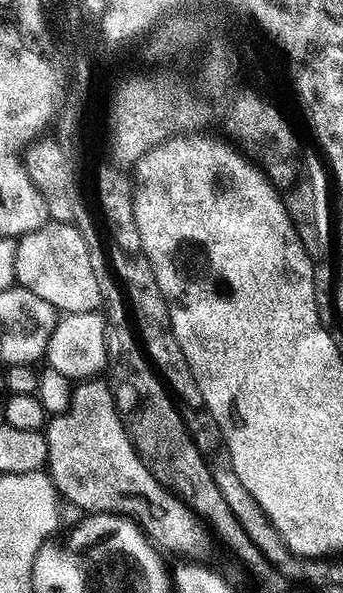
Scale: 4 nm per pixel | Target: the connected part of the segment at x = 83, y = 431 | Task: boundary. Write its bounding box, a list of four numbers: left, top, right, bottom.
[44,381,212,559]

